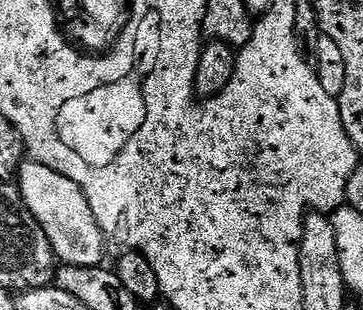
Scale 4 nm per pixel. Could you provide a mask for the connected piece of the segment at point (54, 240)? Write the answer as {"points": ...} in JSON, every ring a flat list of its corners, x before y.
{"points":[[27,159,19,166,17,184,25,207,29,207,33,219,37,219,45,235,49,235,49,243,62,264,77,267,104,264,103,252,109,249,109,245,89,207,89,199,85,199,77,183,65,179,65,175,53,171,53,167,45,167,41,163]]}

